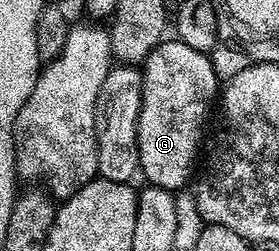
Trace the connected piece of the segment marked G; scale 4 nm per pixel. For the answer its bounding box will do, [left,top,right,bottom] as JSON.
[136,39,218,190]

